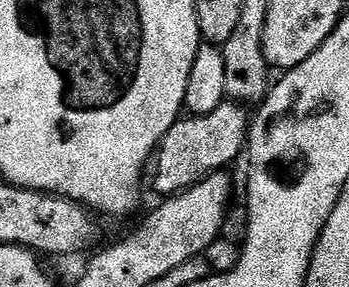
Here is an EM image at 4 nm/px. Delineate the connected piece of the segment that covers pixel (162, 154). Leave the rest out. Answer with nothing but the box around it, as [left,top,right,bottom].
[153,101,249,197]

